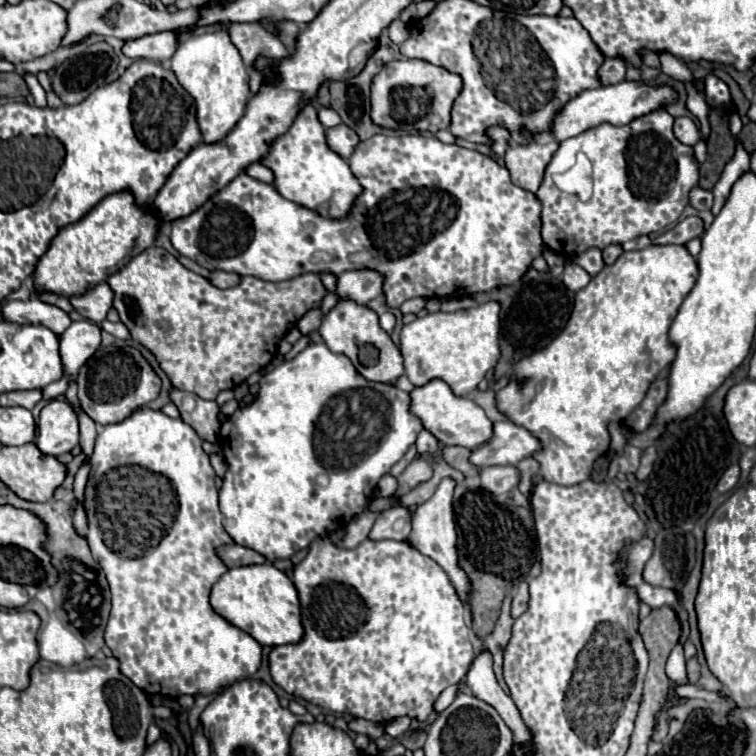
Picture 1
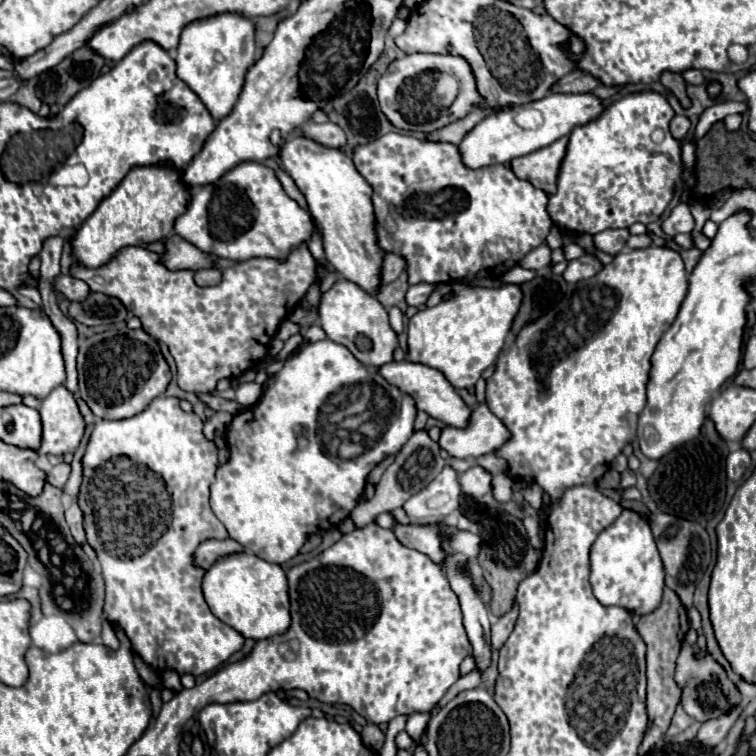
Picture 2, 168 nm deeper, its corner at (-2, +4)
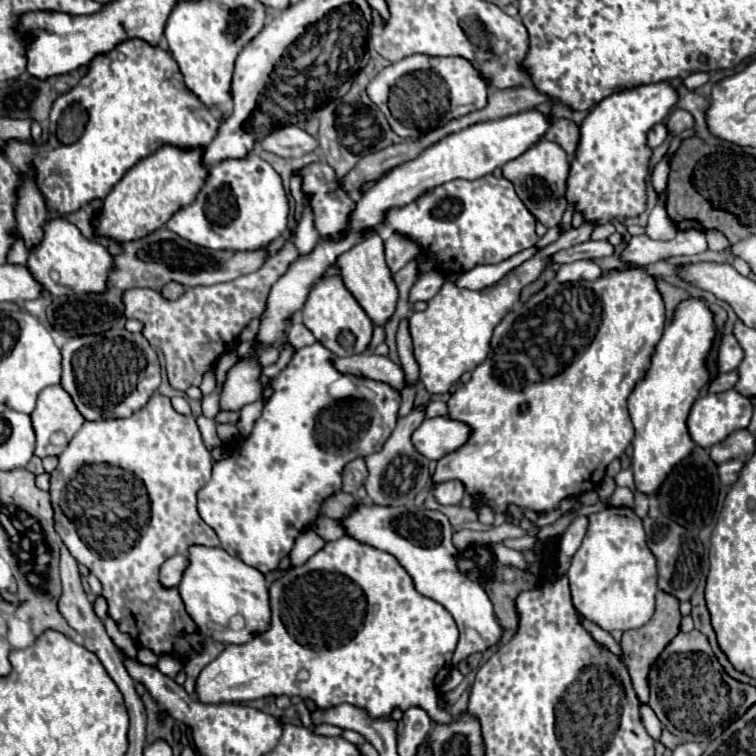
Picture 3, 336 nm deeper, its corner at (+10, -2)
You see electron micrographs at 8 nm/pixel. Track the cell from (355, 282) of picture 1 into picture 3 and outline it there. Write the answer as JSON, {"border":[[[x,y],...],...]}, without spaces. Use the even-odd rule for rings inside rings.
{"border":[[[392,234],[386,240],[386,264],[392,274],[396,274],[404,264],[414,260],[418,254],[418,248],[404,236]]]}

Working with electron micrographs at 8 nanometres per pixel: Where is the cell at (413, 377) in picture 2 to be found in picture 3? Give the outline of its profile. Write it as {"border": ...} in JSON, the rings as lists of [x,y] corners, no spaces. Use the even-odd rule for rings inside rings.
{"border":[[[356,354],[348,358],[334,358],[336,368],[342,374],[352,374],[360,378],[370,378],[376,382],[384,382],[400,392],[408,382],[404,382],[404,370],[400,364],[394,364],[388,356],[378,354]]]}

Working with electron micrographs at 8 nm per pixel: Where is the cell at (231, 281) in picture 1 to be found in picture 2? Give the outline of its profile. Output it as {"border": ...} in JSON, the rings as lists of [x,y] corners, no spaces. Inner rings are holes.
{"border":[[[212,268],[212,270],[198,270],[194,272],[194,282],[198,286],[214,286],[218,284],[222,278],[222,272],[218,268]]]}

